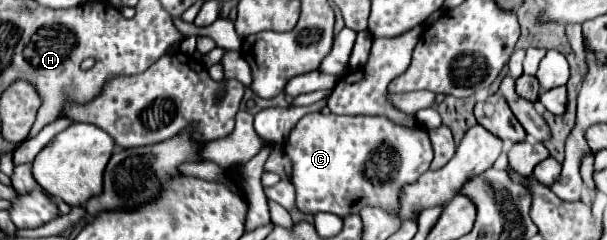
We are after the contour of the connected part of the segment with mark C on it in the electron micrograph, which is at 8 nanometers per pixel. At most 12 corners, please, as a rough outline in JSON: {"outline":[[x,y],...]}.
{"outline":[[303,116],[283,150],[297,210],[395,214],[433,158],[423,126]]}

